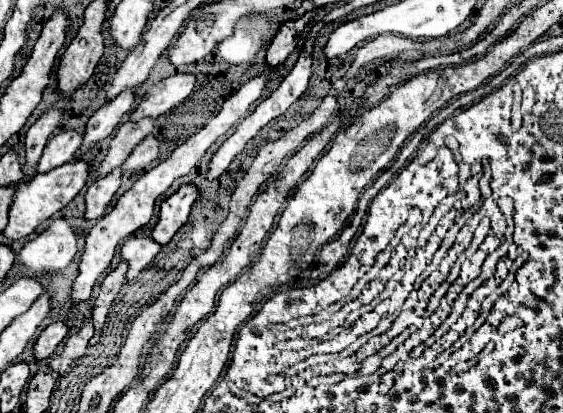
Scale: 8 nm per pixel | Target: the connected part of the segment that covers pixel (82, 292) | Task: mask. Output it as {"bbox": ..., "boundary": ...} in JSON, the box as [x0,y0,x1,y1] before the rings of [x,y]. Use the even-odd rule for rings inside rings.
{"bbox":[73,65,279,301],"boundary":[[[265,65],[265,69],[257,75],[257,77],[251,77],[247,83],[243,83],[239,87],[237,93],[233,93],[229,99],[225,99],[227,103],[223,103],[221,111],[217,115],[213,115],[213,119],[201,127],[195,135],[191,135],[183,145],[179,145],[165,161],[161,161],[157,167],[153,167],[151,171],[147,171],[125,195],[119,197],[117,205],[111,209],[109,215],[105,215],[103,219],[95,221],[95,225],[91,227],[91,231],[87,233],[87,239],[85,239],[85,251],[81,255],[81,263],[79,263],[79,275],[73,283],[73,301],[83,301],[83,299],[89,299],[91,297],[91,291],[95,287],[95,283],[99,281],[99,277],[109,269],[113,257],[115,257],[115,251],[117,251],[117,245],[121,239],[133,235],[137,229],[145,227],[149,223],[149,219],[153,217],[153,207],[155,207],[155,199],[159,195],[163,195],[171,183],[177,179],[177,177],[183,177],[187,175],[191,169],[195,169],[197,161],[203,157],[203,153],[213,145],[213,141],[217,141],[221,135],[225,135],[229,131],[231,125],[235,125],[241,117],[247,115],[249,107],[261,97],[263,89],[267,87],[269,79],[273,73],[277,73],[279,67],[271,67],[271,65]],[[229,101],[245,101],[245,103],[229,103]]]}

